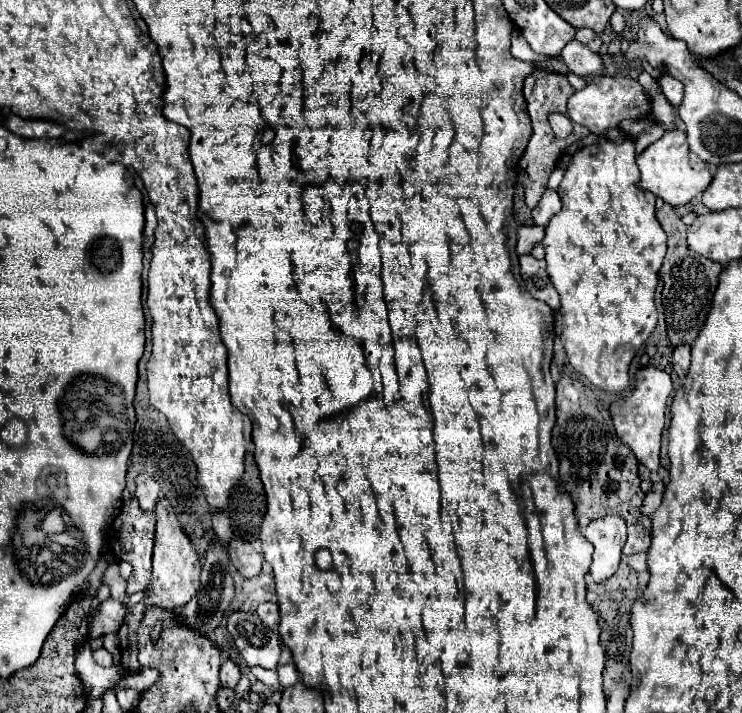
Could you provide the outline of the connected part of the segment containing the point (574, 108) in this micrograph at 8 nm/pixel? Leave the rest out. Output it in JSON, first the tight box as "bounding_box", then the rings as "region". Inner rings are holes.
{"bounding_box":[568,76,652,134],"region":[[[592,76],[582,90],[568,98],[568,118],[590,128],[594,134],[600,134],[606,128],[618,128],[626,118],[644,118],[650,114],[650,108],[652,104],[642,86],[636,80],[624,76]]]}

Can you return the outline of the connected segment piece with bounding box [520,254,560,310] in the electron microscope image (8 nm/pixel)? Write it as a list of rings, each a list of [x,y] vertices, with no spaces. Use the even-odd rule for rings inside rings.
[[[530,254],[520,256],[520,274],[522,274],[524,286],[526,286],[530,296],[546,302],[552,310],[560,308],[558,292],[556,292],[556,288],[552,286],[550,278],[548,278],[546,262],[544,260],[536,260]]]

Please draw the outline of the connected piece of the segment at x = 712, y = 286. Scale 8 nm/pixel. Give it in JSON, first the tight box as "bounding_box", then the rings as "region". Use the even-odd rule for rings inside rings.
{"bounding_box":[656,204,722,348],"region":[[[664,204],[656,218],[662,226],[662,230],[668,234],[668,252],[660,270],[660,276],[664,278],[664,290],[662,290],[662,304],[664,304],[664,316],[668,324],[668,340],[676,348],[680,344],[692,346],[700,328],[704,326],[704,320],[712,306],[712,296],[718,286],[718,276],[722,272],[722,264],[712,262],[708,258],[694,256],[686,246],[686,226],[682,218],[676,214],[676,210],[668,204]]]}

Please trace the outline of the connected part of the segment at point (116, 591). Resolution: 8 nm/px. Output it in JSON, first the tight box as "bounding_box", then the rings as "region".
{"bounding_box":[102,562,126,602],"region":[[[110,562],[104,576],[102,576],[102,584],[106,584],[110,588],[110,594],[114,600],[124,602],[126,600],[126,580],[120,576],[120,568],[118,562]]]}

